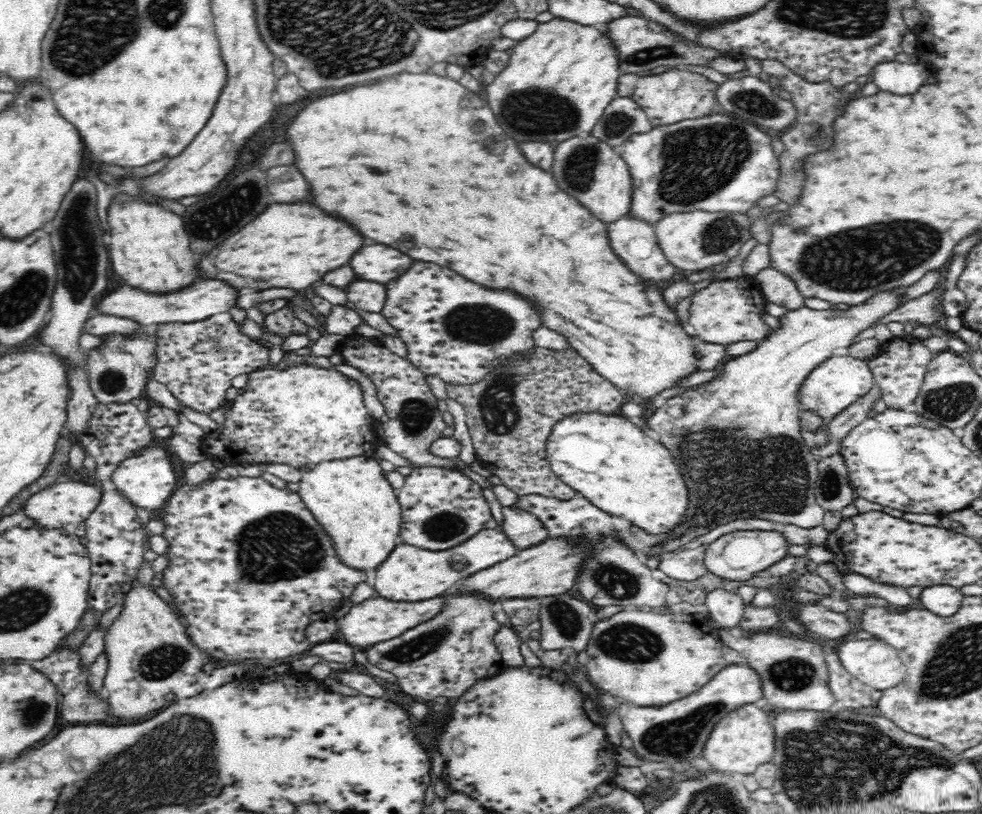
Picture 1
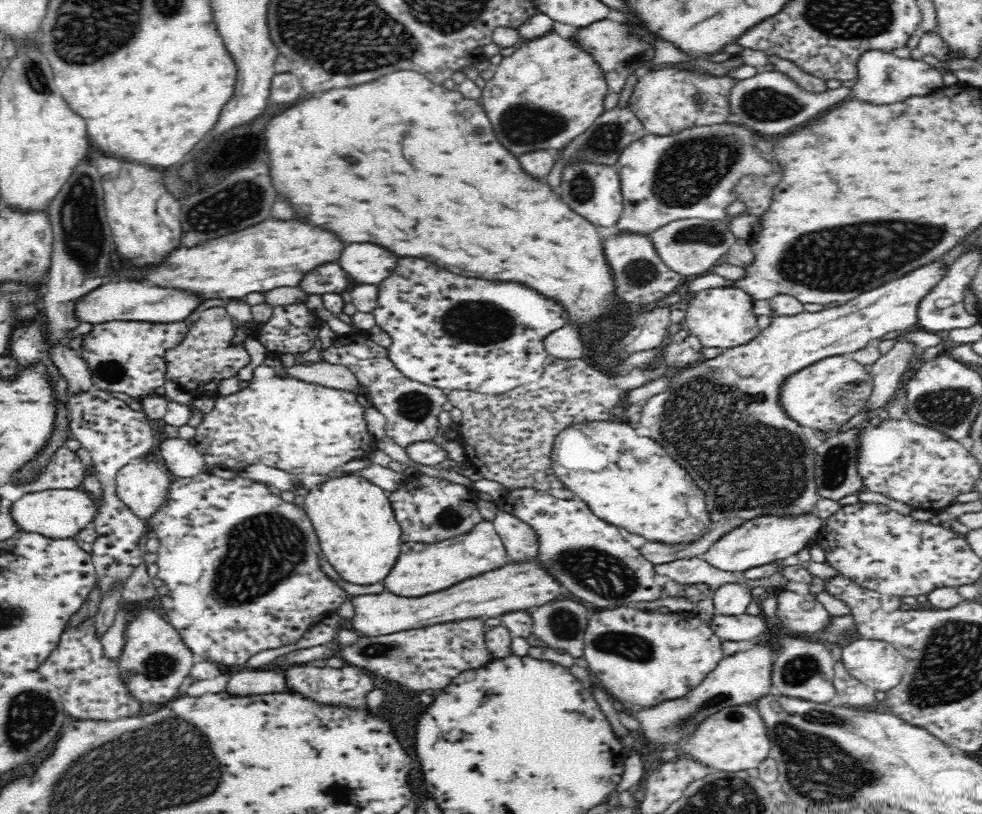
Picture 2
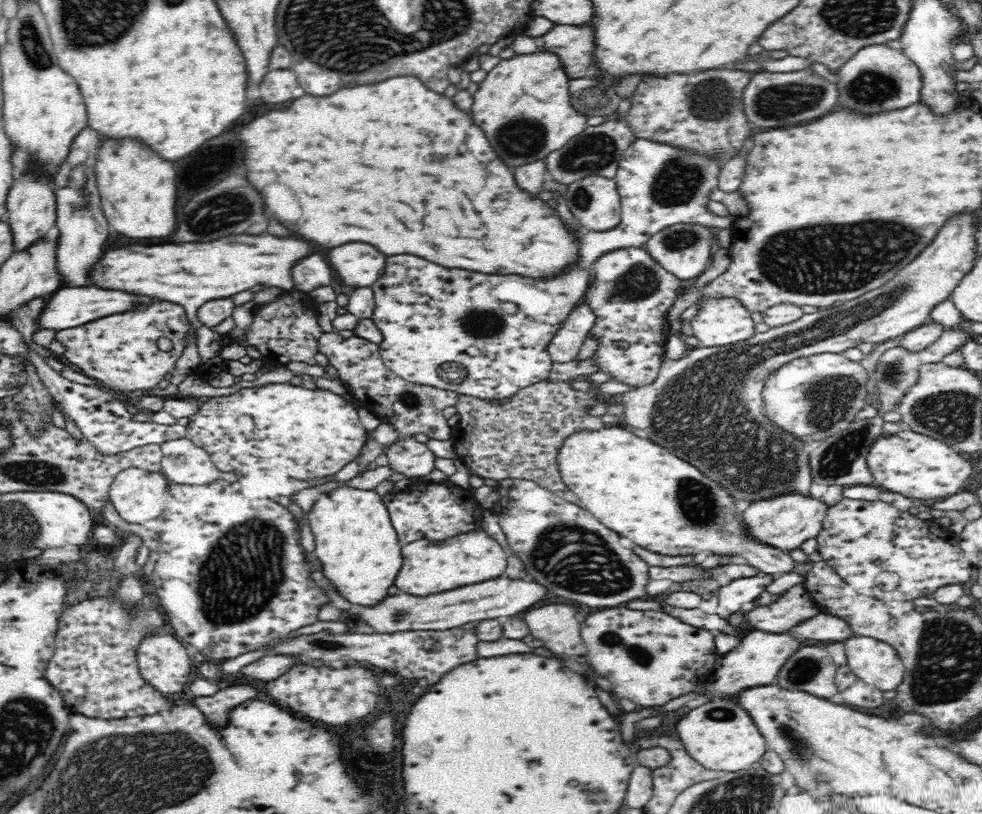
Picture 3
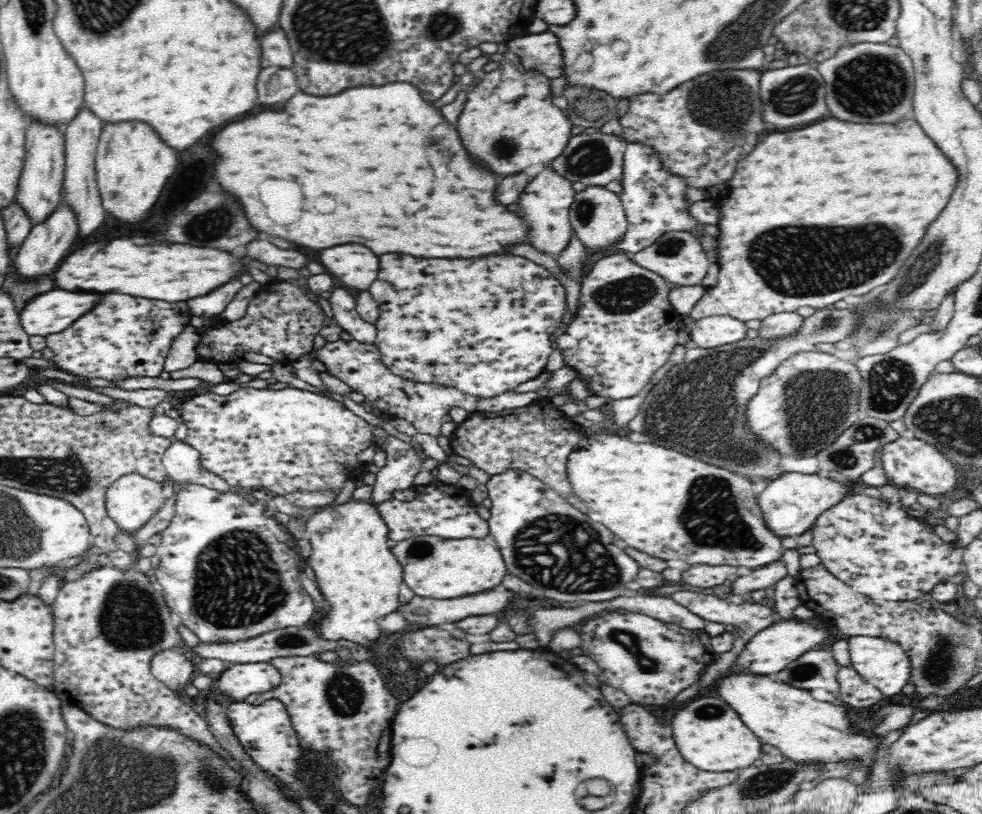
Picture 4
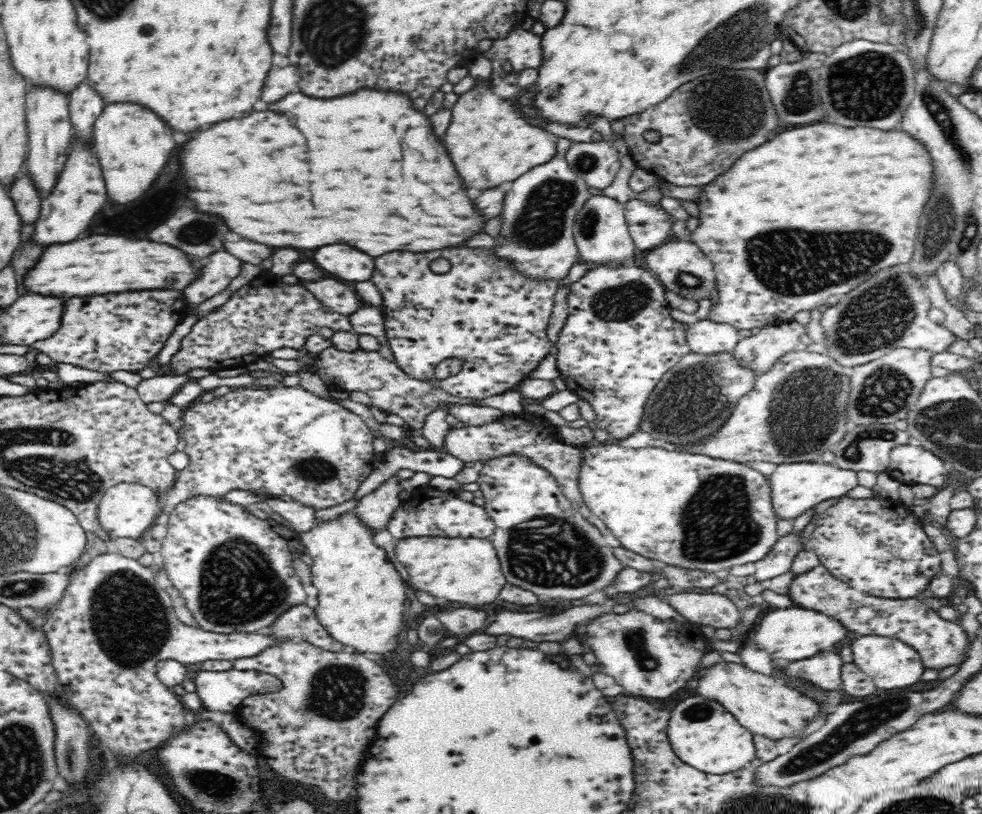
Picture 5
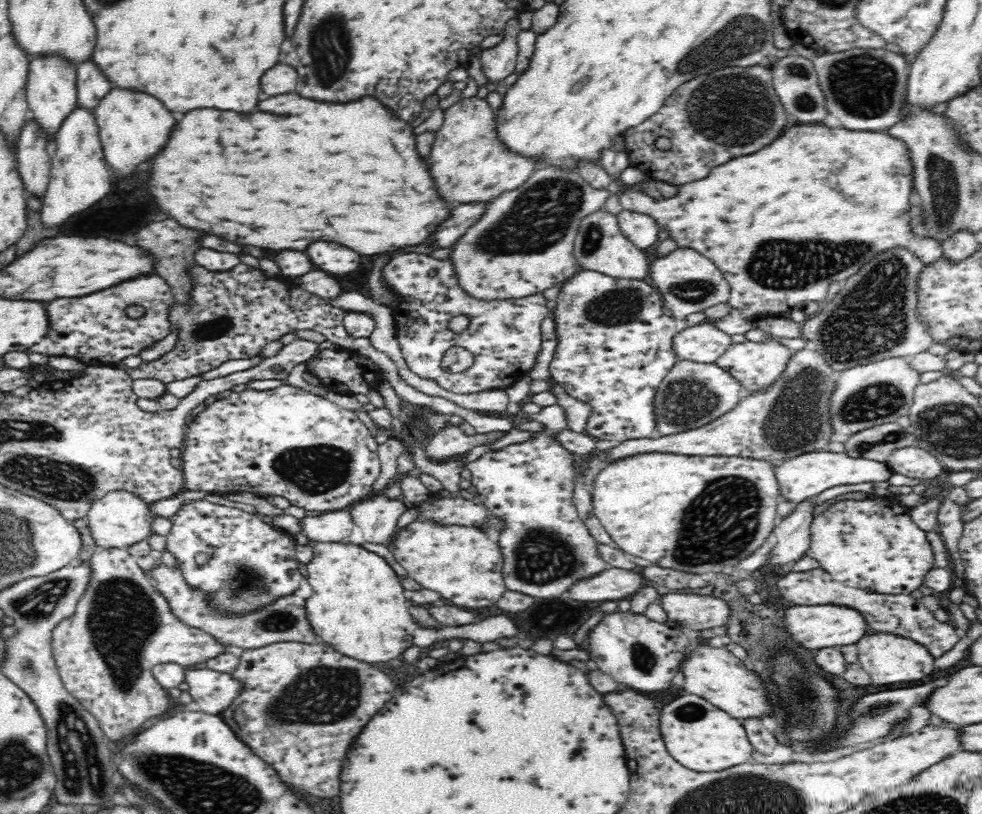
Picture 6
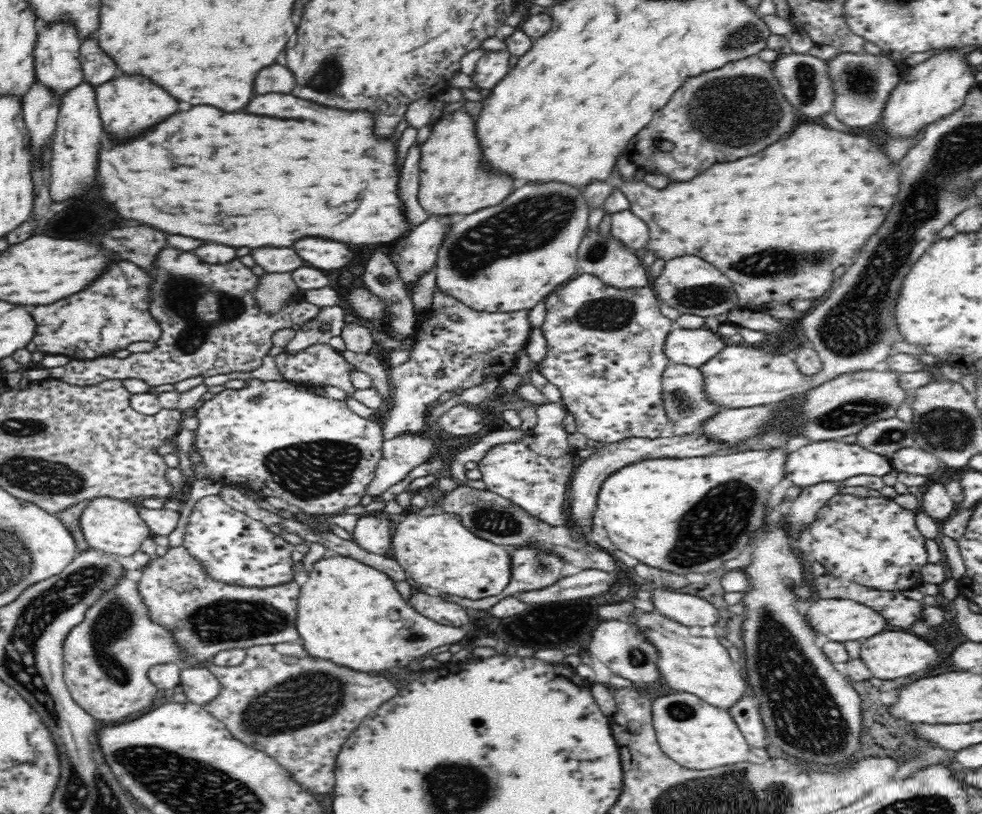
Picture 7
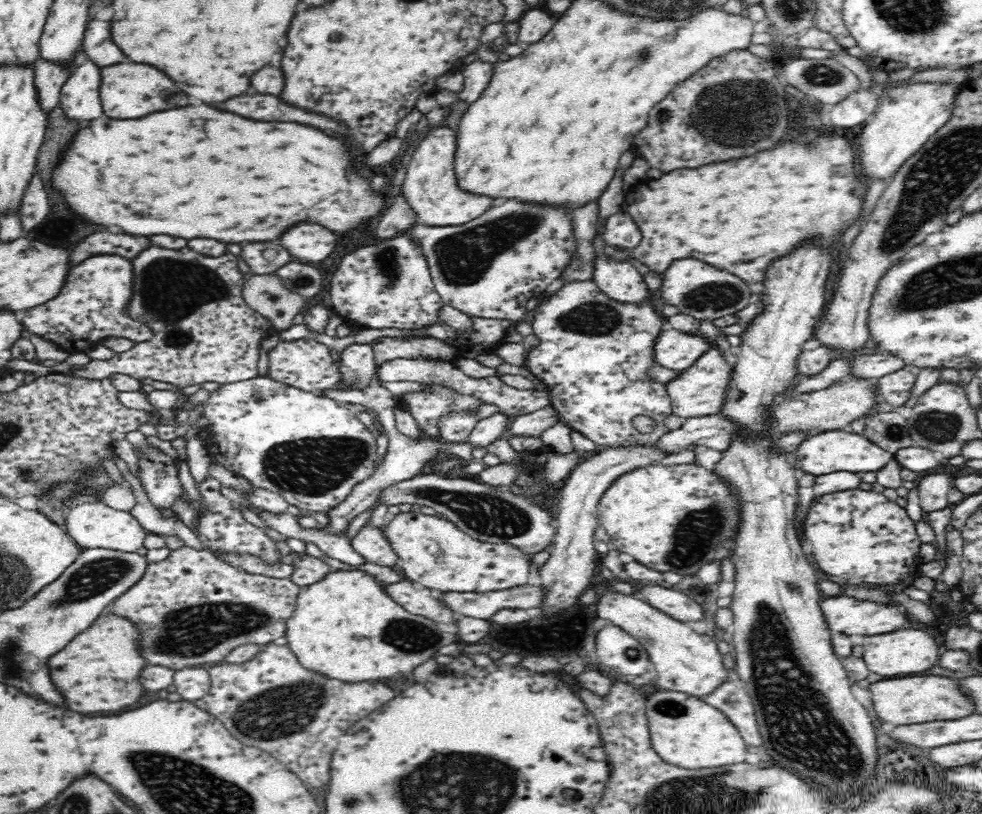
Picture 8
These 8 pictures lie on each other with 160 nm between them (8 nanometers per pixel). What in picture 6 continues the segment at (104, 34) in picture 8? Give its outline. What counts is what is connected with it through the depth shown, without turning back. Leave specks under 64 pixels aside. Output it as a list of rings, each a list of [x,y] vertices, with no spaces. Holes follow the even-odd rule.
[[[92,58],[79,62],[76,67],[77,106],[92,111],[110,92],[112,84]]]

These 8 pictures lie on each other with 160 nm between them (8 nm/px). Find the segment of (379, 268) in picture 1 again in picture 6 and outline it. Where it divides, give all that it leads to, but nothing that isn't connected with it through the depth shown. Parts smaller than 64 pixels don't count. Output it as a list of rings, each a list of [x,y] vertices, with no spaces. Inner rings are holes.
[[[310,244],[310,248],[306,248],[306,254],[320,270],[330,275],[350,274],[360,266],[360,256],[354,250],[344,248],[340,244]]]

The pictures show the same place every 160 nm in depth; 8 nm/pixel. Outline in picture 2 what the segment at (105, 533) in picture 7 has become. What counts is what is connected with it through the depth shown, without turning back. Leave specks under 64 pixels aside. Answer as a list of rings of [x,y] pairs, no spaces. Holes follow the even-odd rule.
[[[139,459],[120,468],[115,483],[120,499],[146,520],[166,502],[173,482],[156,462]]]

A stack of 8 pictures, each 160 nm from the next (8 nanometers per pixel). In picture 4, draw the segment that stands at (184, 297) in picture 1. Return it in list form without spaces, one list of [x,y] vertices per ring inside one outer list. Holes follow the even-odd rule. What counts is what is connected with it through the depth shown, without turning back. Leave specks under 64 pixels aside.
[[[50,290],[26,302],[18,312],[22,329],[31,336],[48,337],[54,332],[66,330],[96,302],[98,294],[80,294],[68,290]]]

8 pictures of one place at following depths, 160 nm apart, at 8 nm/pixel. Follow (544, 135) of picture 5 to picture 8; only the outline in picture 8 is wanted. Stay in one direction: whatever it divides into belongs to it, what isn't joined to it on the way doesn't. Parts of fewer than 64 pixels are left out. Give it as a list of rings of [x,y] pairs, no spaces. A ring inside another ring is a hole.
[[[441,124],[428,131],[426,137],[416,148],[406,168],[401,195],[416,217],[418,224],[429,228],[456,227],[478,219],[494,205],[492,198],[472,196],[461,192],[454,179],[454,130]]]

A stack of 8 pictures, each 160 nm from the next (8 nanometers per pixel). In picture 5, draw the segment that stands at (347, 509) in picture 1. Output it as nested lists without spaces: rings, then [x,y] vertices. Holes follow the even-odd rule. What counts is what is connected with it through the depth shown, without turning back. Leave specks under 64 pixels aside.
[[[342,515],[339,519],[330,519],[330,522],[320,524],[322,528],[314,527],[308,532],[296,533],[300,543],[308,550],[308,556],[312,557],[311,582],[318,589],[318,604],[314,607],[315,615],[320,624],[328,631],[334,640],[340,644],[352,647],[356,653],[384,654],[394,650],[394,642],[398,640],[398,634],[404,630],[404,600],[406,591],[400,573],[394,568],[394,564],[388,560],[386,552],[376,548],[370,538],[370,530],[360,518]]]

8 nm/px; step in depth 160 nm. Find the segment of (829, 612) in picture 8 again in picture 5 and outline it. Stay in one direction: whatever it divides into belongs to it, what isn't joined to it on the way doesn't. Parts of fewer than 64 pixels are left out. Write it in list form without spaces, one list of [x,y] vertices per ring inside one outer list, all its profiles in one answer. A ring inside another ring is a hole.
[[[794,604],[786,608],[775,608],[772,614],[765,614],[754,640],[760,650],[766,650],[772,656],[772,661],[776,658],[797,661],[814,656],[821,650],[832,648],[836,644],[844,644],[847,636],[847,628],[838,620],[824,615],[823,612]]]

